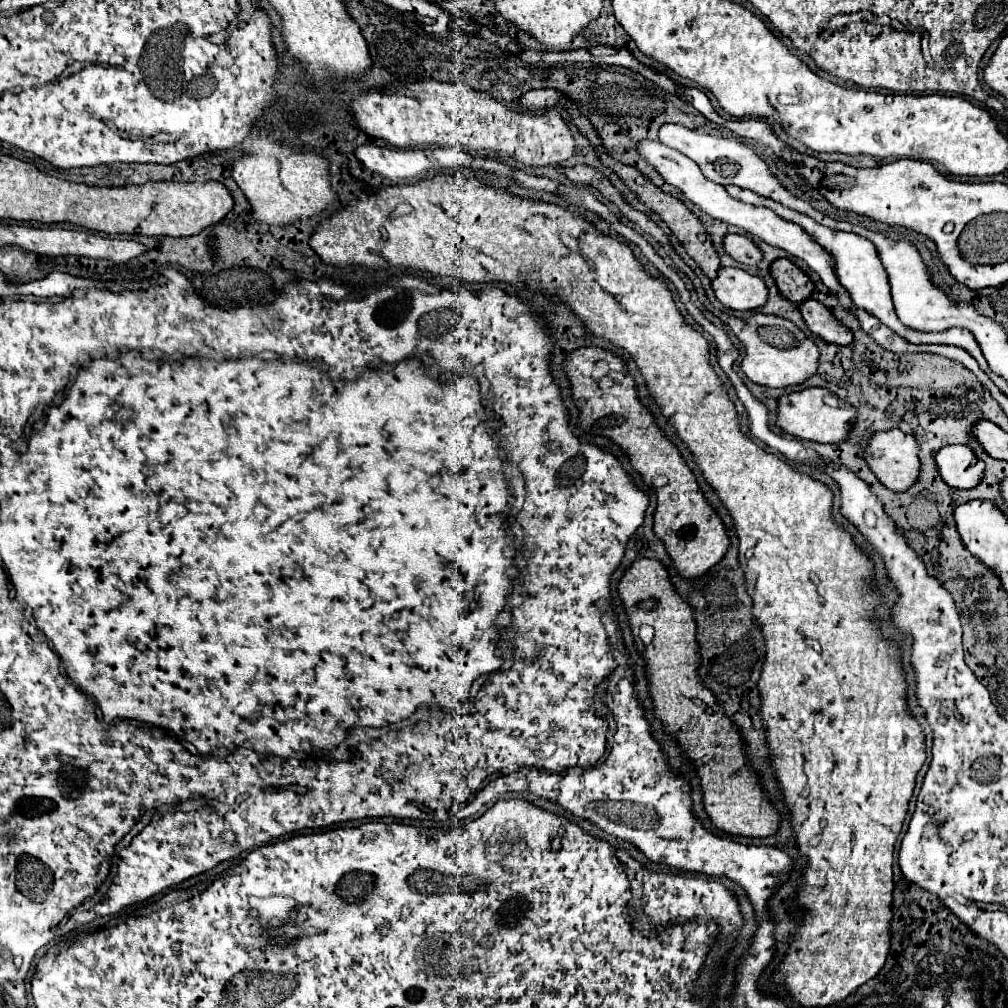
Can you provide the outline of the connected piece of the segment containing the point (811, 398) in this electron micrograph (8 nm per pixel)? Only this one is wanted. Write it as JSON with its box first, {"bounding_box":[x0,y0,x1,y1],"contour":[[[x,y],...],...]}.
{"bounding_box":[778,387,856,443],"contour":[[[812,387],[784,395],[778,401],[778,427],[788,435],[796,435],[798,439],[818,441],[818,443],[842,443],[850,437],[852,431],[850,423],[854,421],[856,421],[856,409],[828,389]]]}

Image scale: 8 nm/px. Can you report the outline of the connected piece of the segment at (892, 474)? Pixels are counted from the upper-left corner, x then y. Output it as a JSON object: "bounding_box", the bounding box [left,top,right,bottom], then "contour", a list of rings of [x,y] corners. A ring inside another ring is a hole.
{"bounding_box":[866,429,920,491],"contour":[[[900,429],[874,433],[866,461],[880,483],[892,491],[910,489],[920,475],[920,447],[914,435]]]}

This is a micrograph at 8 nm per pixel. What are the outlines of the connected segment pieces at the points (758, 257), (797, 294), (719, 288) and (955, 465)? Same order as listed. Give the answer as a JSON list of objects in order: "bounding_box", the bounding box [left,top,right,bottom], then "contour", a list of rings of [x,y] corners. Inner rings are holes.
[{"bounding_box":[724,235,762,265],"contour":[[[726,235],[724,237],[724,249],[726,253],[744,265],[758,265],[762,261],[762,251],[756,247],[756,243],[744,235]]]},{"bounding_box":[772,259,814,303],"contour":[[[788,259],[774,261],[772,277],[776,279],[780,293],[794,303],[802,303],[802,301],[810,299],[810,295],[814,291],[814,283],[810,281],[810,277]]]},{"bounding_box":[712,267,768,311],"contour":[[[722,267],[718,271],[718,279],[712,281],[712,289],[724,307],[736,311],[758,309],[766,305],[768,299],[768,287],[764,279],[742,269]]]},{"bounding_box":[936,445,984,489],"contour":[[[948,445],[944,449],[940,449],[936,453],[936,463],[938,463],[938,471],[942,475],[942,479],[954,487],[954,489],[974,489],[976,485],[982,483],[982,473],[984,473],[984,465],[982,461],[978,461],[976,465],[972,465],[972,461],[976,459],[974,451],[968,445]]]}]

